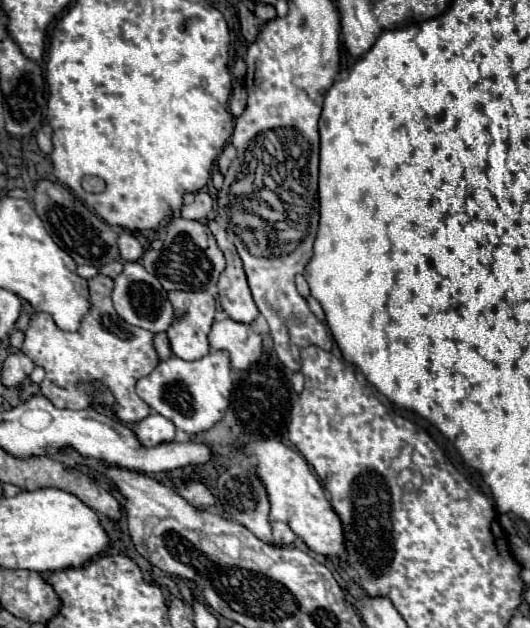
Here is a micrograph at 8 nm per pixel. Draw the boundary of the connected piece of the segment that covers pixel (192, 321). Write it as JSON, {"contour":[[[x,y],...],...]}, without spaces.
{"contour":[[[171,291],[169,301],[173,305],[173,323],[167,329],[171,353],[185,361],[201,359],[209,353],[209,329],[215,315],[215,299],[207,291]]]}

